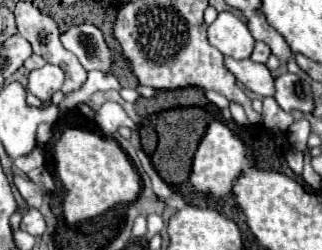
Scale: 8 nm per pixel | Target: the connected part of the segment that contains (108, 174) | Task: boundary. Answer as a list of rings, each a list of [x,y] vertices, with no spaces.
[[[77,127],[67,129],[55,145],[55,169],[65,187],[63,217],[67,223],[77,225],[103,214],[117,203],[131,203],[141,193],[141,177],[127,153],[111,137]]]

